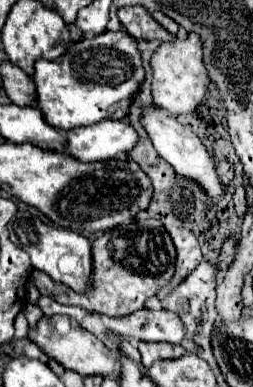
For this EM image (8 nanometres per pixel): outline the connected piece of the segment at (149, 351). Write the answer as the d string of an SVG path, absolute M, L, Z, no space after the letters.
M140 343L138 351L142 355L142 365L148 369L158 359L178 359L186 351L182 345L170 345L170 343Z

